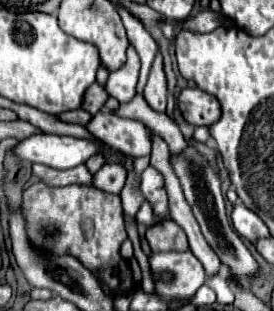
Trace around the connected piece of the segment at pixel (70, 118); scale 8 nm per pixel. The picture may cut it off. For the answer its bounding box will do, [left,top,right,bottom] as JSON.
[56,108,92,126]

